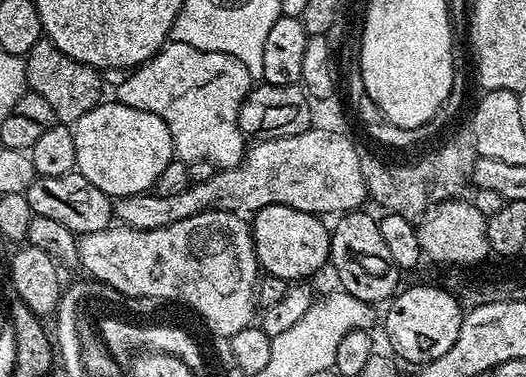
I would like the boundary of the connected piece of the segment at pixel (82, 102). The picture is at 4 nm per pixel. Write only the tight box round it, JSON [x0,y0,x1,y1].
[24,36,103,124]

